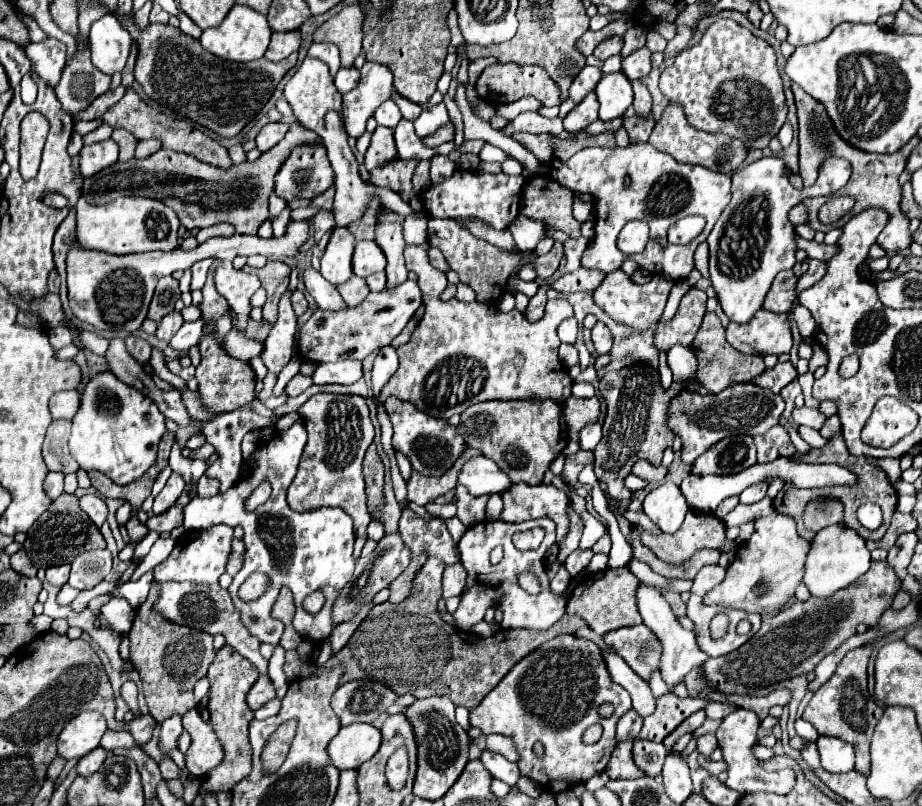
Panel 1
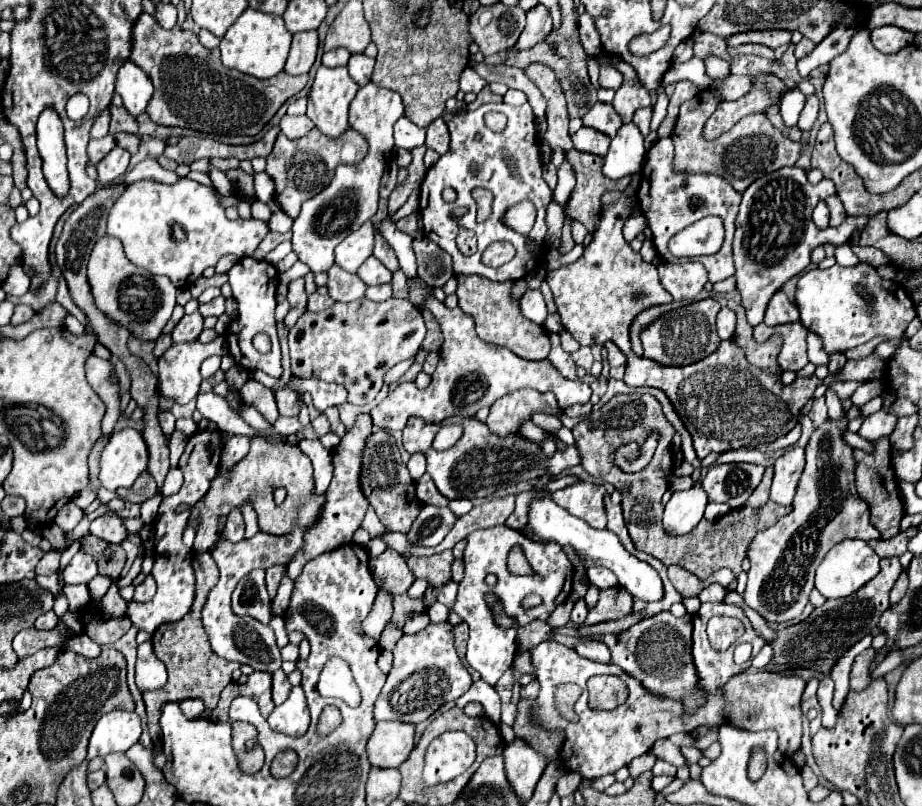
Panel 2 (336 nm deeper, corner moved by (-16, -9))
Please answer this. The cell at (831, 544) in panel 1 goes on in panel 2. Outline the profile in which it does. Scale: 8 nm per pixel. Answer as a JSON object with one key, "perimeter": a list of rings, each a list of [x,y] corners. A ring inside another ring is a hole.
{"perimeter":[[[848,539],[848,541],[834,545],[834,549],[828,551],[824,561],[816,569],[814,587],[826,599],[840,599],[840,597],[848,597],[854,591],[858,591],[862,585],[866,585],[870,579],[874,579],[878,575],[878,571],[880,571],[880,557],[870,549],[870,545],[860,539]]]}

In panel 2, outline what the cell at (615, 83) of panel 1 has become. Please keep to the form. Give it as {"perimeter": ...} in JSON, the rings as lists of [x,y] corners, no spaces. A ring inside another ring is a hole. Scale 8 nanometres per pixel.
{"perimeter":[[[634,123],[622,125],[618,135],[612,139],[610,151],[604,159],[602,173],[608,179],[622,179],[626,175],[636,175],[642,171],[646,161],[644,137]]]}

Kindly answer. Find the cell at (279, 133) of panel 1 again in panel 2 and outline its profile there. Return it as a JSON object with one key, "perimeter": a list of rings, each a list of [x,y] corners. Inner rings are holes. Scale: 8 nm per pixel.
{"perimeter":[[[284,115],[282,121],[280,121],[280,129],[282,129],[282,133],[284,133],[288,139],[304,137],[312,127],[314,127],[314,123],[312,123],[306,115],[300,115],[300,117]]]}

